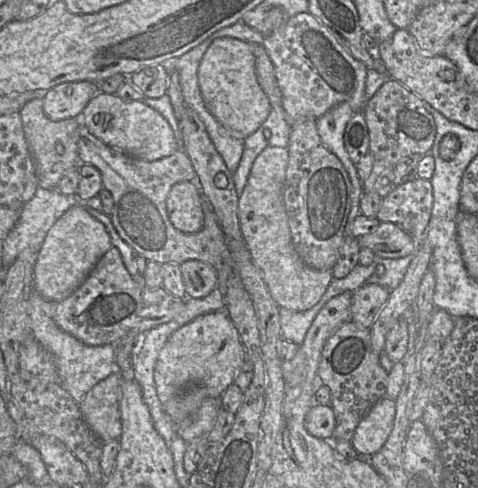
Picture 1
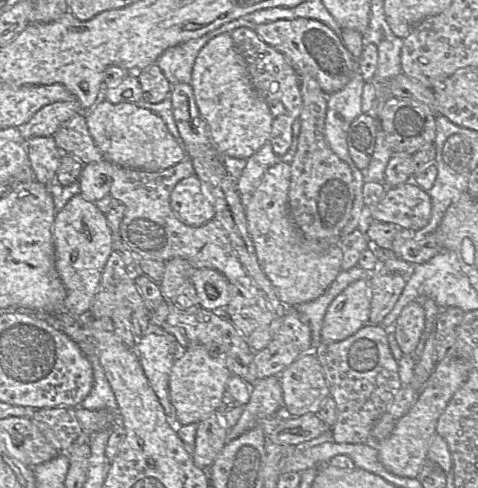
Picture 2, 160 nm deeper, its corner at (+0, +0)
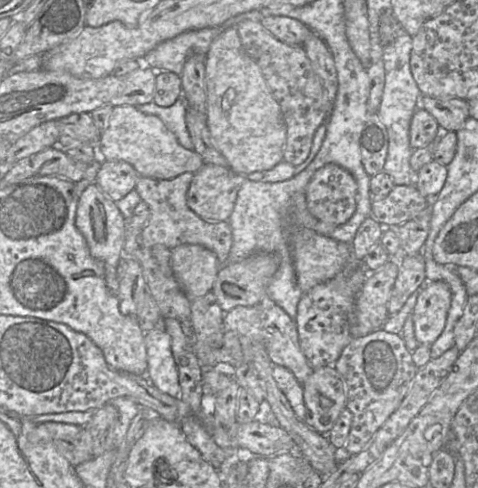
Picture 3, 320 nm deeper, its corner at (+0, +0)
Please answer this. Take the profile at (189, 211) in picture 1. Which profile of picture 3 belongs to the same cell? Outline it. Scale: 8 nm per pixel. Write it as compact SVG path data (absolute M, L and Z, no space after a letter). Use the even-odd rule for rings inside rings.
M205 164L194 173L187 191L187 205L205 221L227 221L243 179L246 178L234 173L230 167Z

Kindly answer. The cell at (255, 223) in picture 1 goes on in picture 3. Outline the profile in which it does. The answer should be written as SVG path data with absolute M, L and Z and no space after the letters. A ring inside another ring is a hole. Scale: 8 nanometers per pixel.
M308 228L296 231L290 247L297 284L304 293L334 278L352 259L349 243Z

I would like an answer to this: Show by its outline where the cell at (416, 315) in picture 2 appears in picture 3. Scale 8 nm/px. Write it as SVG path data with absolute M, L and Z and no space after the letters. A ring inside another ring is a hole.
M430 281L419 290L412 311L415 338L419 344L431 345L444 330L452 293L444 281Z

